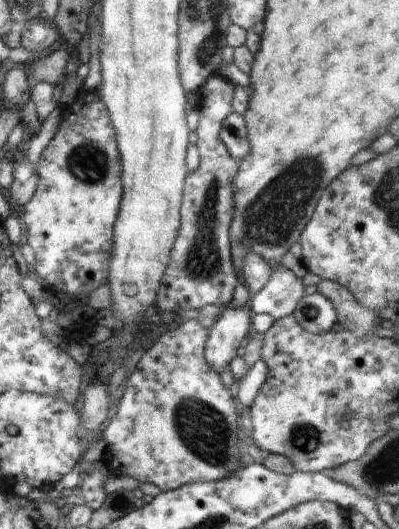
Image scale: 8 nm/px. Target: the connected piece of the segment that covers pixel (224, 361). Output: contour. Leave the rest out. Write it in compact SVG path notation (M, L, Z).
M249 304L237 309L231 309L230 306L224 308L213 327L208 329L204 351L211 371L215 371L217 375L229 368L231 361L237 357L241 341L252 333Z

